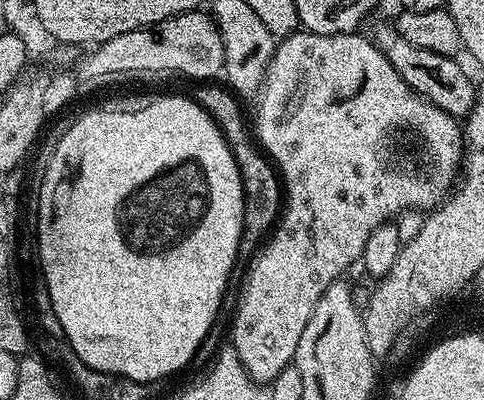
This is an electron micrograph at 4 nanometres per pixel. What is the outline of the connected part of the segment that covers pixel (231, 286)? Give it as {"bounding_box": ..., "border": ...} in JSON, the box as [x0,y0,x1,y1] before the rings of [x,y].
{"bounding_box":[190,81,284,368],"border":[[[202,81],[197,84],[198,87],[192,91],[192,98],[202,106],[210,116],[214,118],[215,123],[222,130],[222,136],[230,146],[230,152],[234,155],[238,163],[238,172],[242,182],[242,232],[238,242],[238,257],[234,261],[234,270],[230,273],[230,279],[226,282],[226,288],[222,294],[222,307],[216,309],[216,317],[196,353],[190,359],[190,367],[205,368],[213,360],[223,346],[228,332],[232,327],[232,316],[238,309],[238,300],[242,298],[242,289],[246,285],[246,275],[248,264],[258,254],[263,246],[264,240],[273,232],[280,219],[280,212],[284,207],[284,184],[276,170],[275,164],[260,150],[259,144],[252,138],[251,128],[242,120],[242,107],[237,103],[235,92],[227,89],[225,86],[213,87],[215,84],[210,81]]]}

